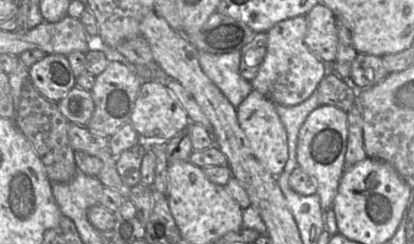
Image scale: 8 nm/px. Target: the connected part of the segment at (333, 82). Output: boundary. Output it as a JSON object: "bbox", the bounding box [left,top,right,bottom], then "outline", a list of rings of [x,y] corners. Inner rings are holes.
{"bbox":[317,73,358,112],"outline":[[[336,73],[327,74],[320,82],[317,91],[322,105],[335,106],[345,112],[355,104],[358,93],[358,89]]]}

